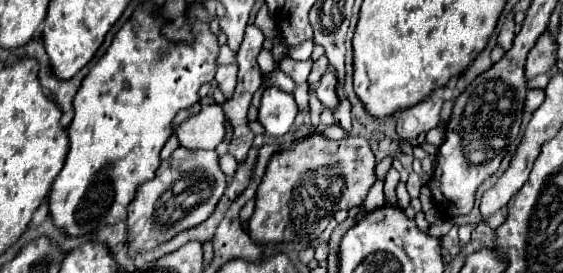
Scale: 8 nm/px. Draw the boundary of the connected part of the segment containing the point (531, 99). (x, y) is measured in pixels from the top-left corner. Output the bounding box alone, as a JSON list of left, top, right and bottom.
[524,90,544,112]

